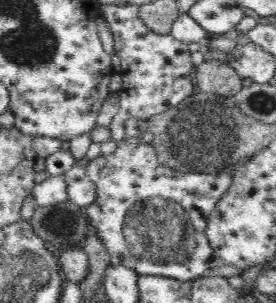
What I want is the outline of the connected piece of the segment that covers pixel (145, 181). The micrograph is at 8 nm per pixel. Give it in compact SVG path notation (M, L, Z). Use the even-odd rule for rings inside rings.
M137 137L123 138L111 155L99 155L87 163L87 176L96 184L97 199L93 206L87 208L93 232L103 238L111 254L110 265L123 266L137 272L138 275L171 277L187 282L205 277L223 277L243 275L243 271L225 263L215 255L205 235L205 213L217 205L219 195L223 195L231 185L231 171L223 170L221 174L184 173L162 164L157 156L155 146L143 143Z

